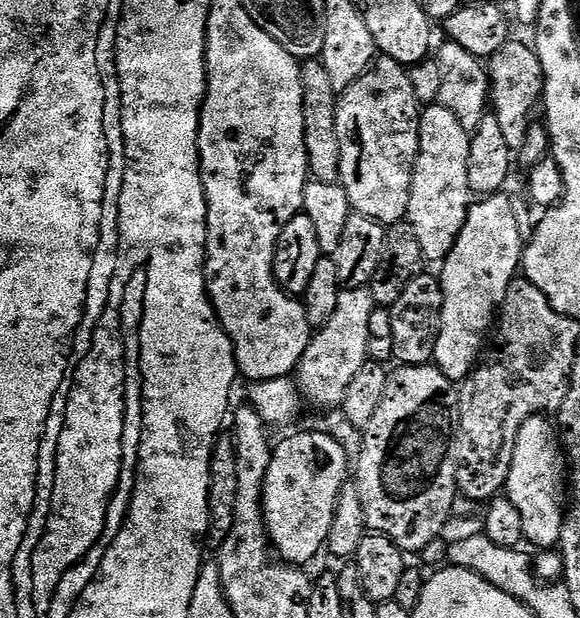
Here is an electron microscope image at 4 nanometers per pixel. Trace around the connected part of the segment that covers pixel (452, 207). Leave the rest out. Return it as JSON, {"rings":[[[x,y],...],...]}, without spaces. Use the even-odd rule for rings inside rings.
{"rings":[[[439,104],[426,105],[421,112],[421,127],[419,128],[419,152],[417,153],[417,163],[413,169],[413,179],[411,180],[411,200],[409,201],[409,223],[415,228],[415,236],[419,236],[419,248],[423,248],[423,256],[426,263],[436,264],[444,263],[445,257],[451,252],[451,248],[455,244],[455,240],[459,236],[459,232],[463,228],[463,224],[469,215],[469,207],[471,205],[471,191],[467,184],[467,156],[469,155],[470,131],[463,128],[463,124],[459,124],[459,120],[455,120],[455,116],[451,116],[451,112],[447,112],[447,108],[443,108]]]}

